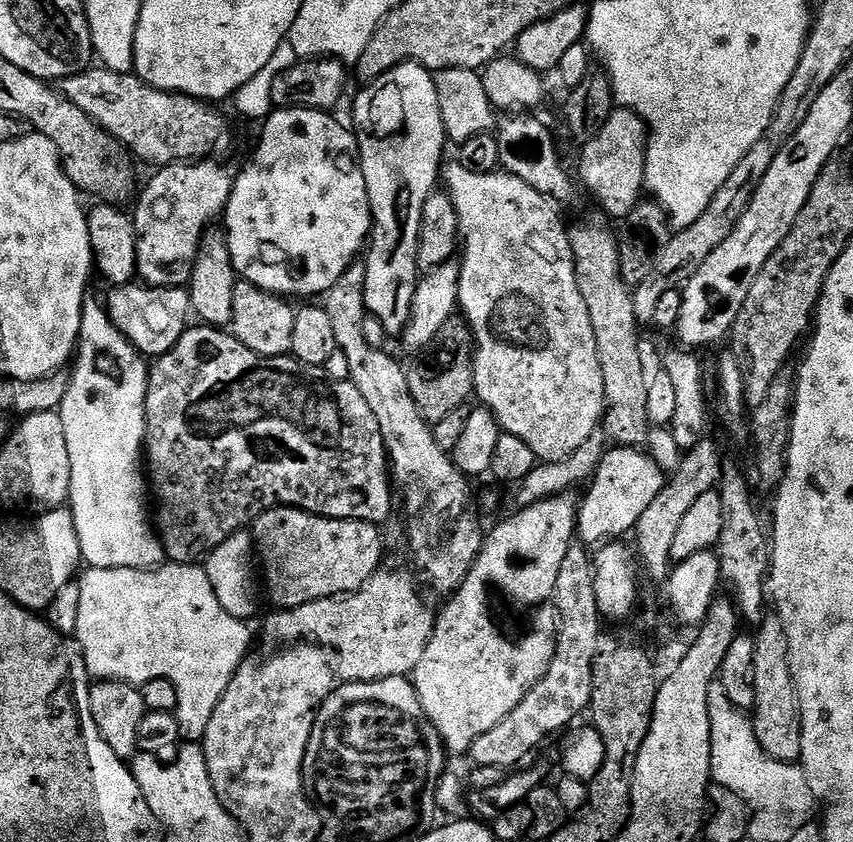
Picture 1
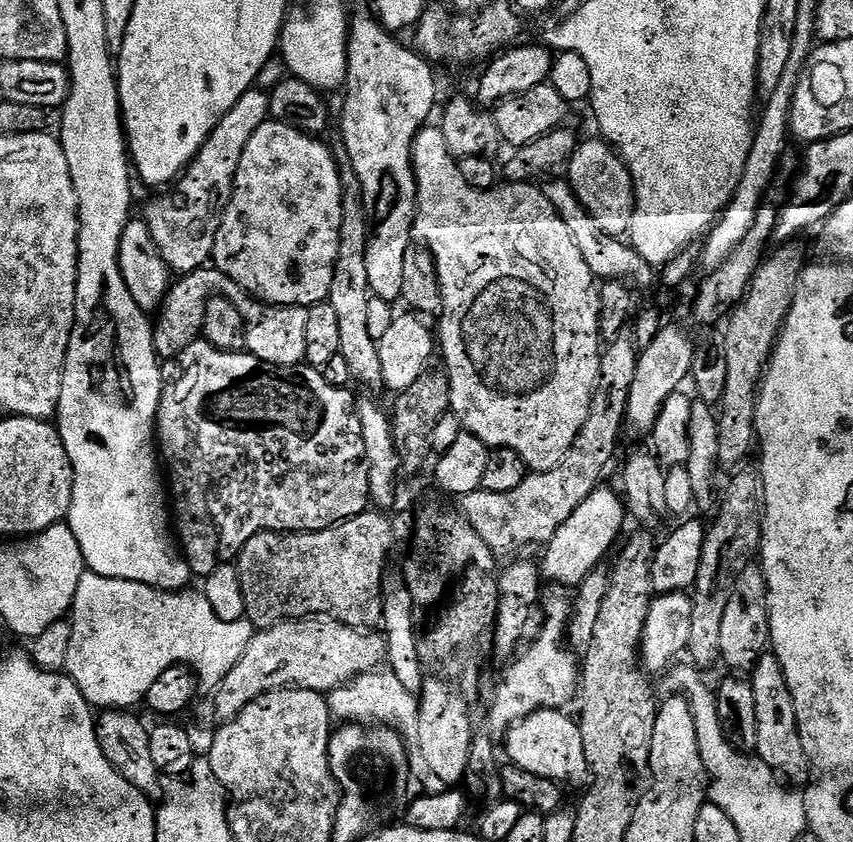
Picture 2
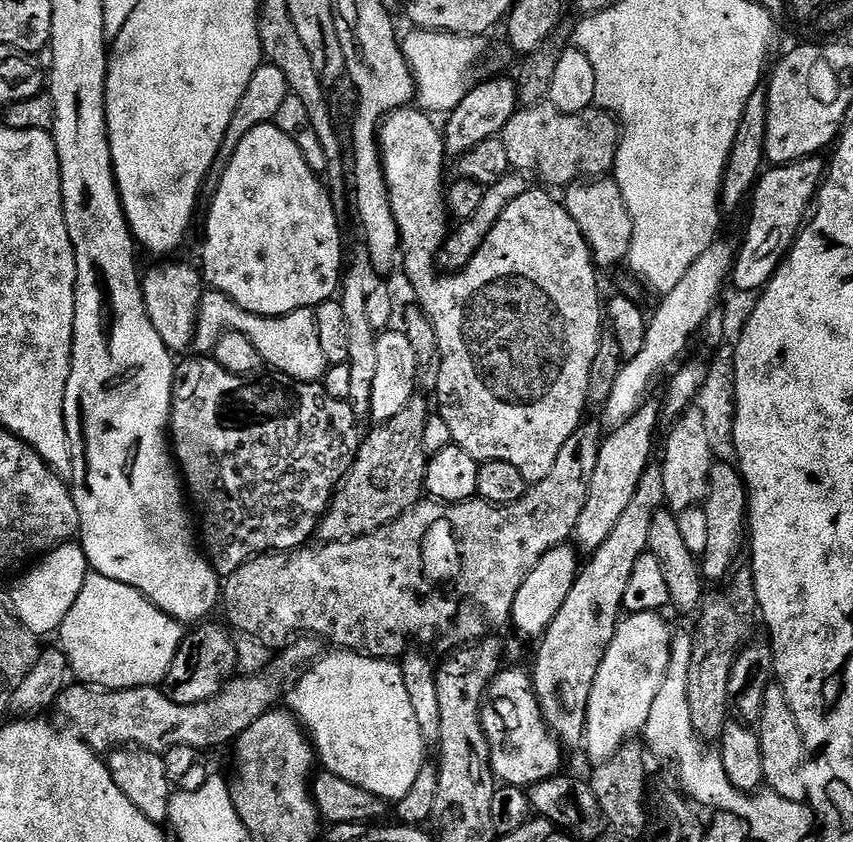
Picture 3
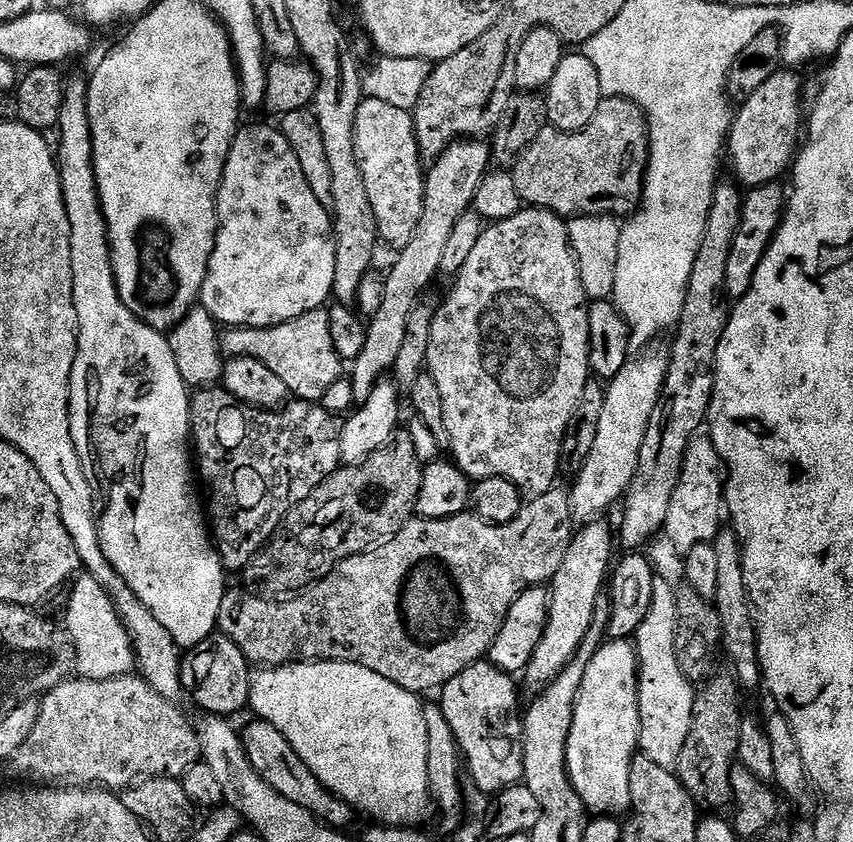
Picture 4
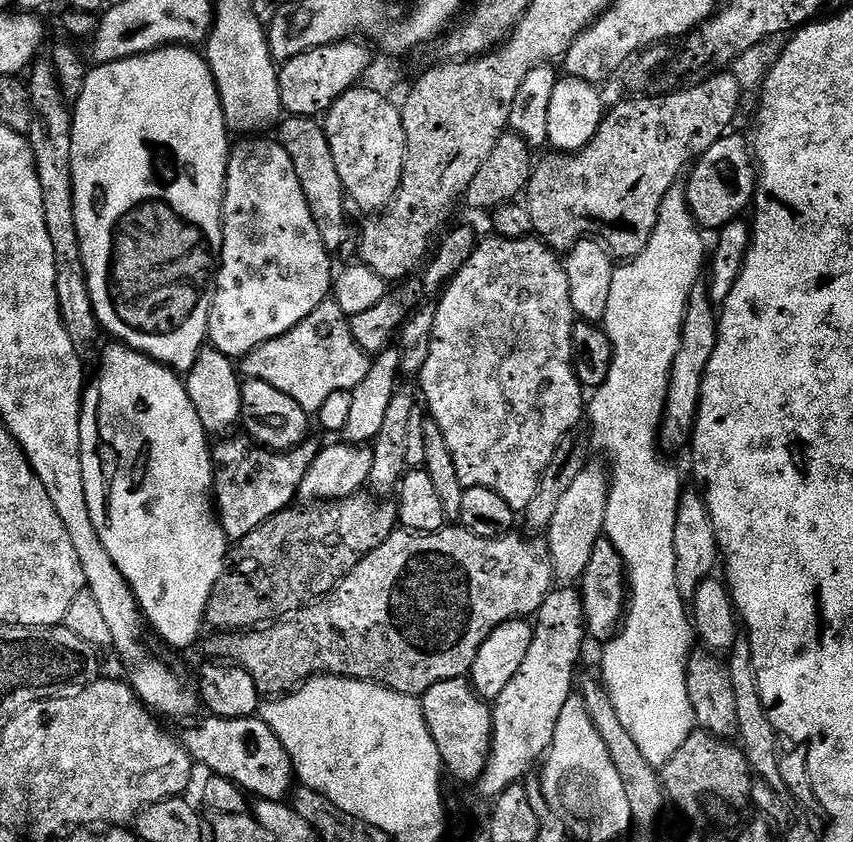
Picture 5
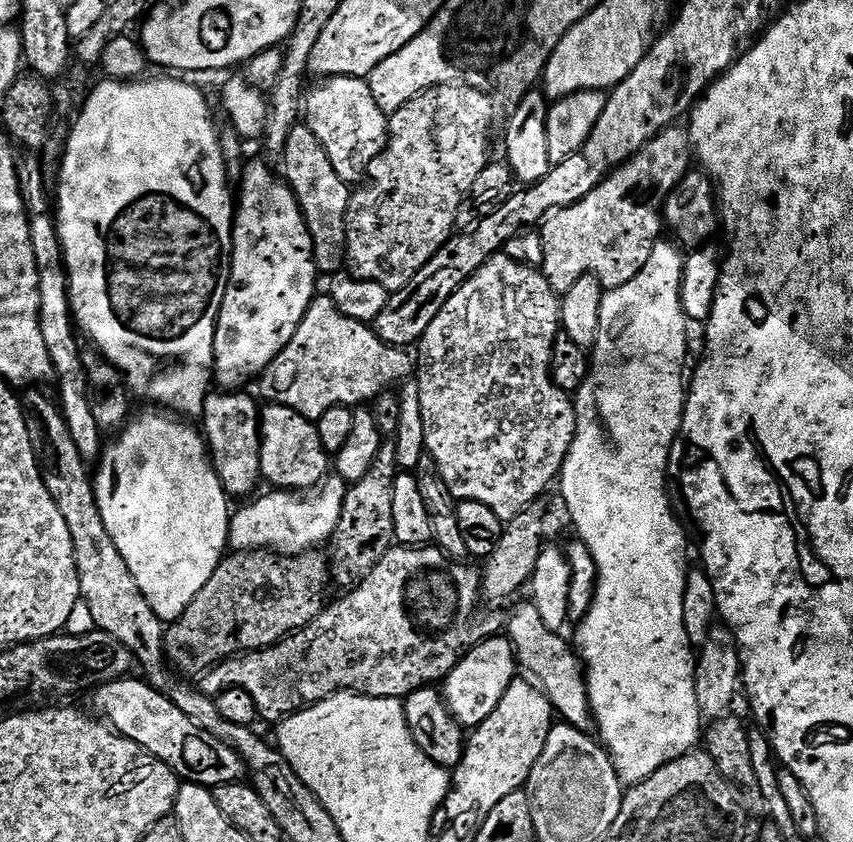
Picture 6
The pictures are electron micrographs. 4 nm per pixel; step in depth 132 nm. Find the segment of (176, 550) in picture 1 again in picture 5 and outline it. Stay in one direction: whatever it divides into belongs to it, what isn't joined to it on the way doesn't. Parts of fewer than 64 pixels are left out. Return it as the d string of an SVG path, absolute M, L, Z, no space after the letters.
M236 435L221 439L224 441L212 448L214 500L218 505L220 525L232 542L246 538L246 534L274 514L283 512L299 497L302 482L321 449L319 443L315 444L312 438L308 438L289 452L273 452L259 447L247 435Z

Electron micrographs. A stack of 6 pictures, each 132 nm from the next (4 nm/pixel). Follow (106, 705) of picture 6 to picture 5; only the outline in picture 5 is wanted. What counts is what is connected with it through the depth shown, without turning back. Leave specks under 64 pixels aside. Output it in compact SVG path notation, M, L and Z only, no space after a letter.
M259 715L237 720L207 719L197 728L186 729L184 736L182 735L184 748L193 761L199 767L201 764L202 767L209 768L207 771L211 775L230 778L230 782L253 797L287 801L294 788L292 759L290 754L286 754L286 746L278 742L278 734L270 730L268 723L261 720Z

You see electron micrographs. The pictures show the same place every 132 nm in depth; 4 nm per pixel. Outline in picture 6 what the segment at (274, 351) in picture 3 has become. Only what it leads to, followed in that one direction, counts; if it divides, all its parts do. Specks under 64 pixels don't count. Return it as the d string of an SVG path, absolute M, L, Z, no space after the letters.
M320 294L306 310L302 322L296 327L294 338L270 362L270 366L259 377L259 395L265 396L268 404L290 406L290 410L298 410L298 414L313 422L320 420L331 408L341 406L364 406L385 395L395 380L403 376L411 377L414 372L414 360L402 348L391 348L382 338L378 338L375 327L358 322L354 318L346 318L342 310L333 302L331 295Z

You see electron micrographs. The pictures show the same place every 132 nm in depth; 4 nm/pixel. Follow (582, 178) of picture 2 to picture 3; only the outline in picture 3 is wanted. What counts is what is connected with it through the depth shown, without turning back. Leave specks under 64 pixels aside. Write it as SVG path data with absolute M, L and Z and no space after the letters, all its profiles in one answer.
M585 178L567 185L565 192L568 193L562 196L562 203L570 218L578 222L578 230L582 230L586 238L597 269L623 265L628 259L630 242L634 238L634 222L630 218L630 210L626 210L626 198L622 198L622 190L618 190L615 179Z

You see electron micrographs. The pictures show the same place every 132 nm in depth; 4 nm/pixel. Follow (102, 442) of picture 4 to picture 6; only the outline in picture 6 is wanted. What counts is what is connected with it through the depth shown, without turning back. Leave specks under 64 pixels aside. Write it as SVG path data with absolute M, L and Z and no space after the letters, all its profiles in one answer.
M148 411L152 412L142 413L137 420L136 417L129 419L128 423L120 429L118 435L113 439L117 440L109 448L107 445L101 451L98 461L100 469L97 470L96 476L94 472L94 491L98 502L98 510L102 514L102 522L106 526L106 530L110 530L110 538L114 538L114 546L118 546L118 554L122 554L122 558L126 558L126 566L130 566L130 574L134 574L134 582L138 582L138 590L142 590L146 602L150 602L154 614L158 614L160 620L171 622L184 613L186 606L190 606L190 602L194 602L198 590L202 590L202 586L206 586L206 582L210 582L214 570L226 555L226 549L229 547L228 525L230 523L230 511L228 512L228 503L230 503L230 497L224 490L224 483L218 478L215 466L212 465L210 449L203 435L197 429L195 432L188 425L191 423L187 419L181 418L171 411Z

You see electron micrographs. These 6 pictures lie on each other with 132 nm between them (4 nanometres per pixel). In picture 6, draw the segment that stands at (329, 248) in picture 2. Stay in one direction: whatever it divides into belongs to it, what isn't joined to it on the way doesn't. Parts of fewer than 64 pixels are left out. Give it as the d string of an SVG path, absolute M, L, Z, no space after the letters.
M250 160L243 165L238 177L240 192L238 188L232 221L232 270L228 273L226 294L214 334L212 371L215 383L224 390L243 389L247 380L255 381L268 369L290 338L294 338L296 327L318 295L314 242L294 190L277 169L275 172L260 160Z

